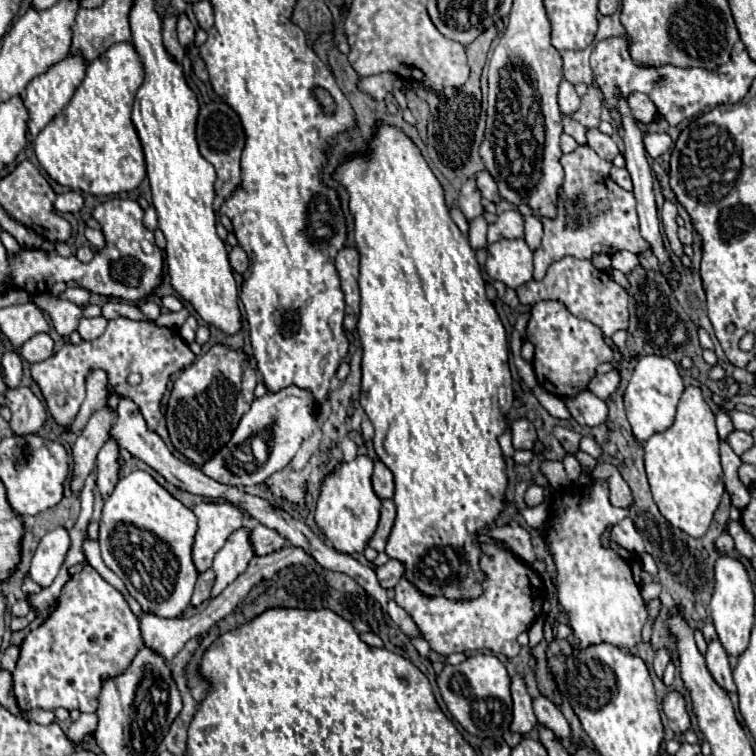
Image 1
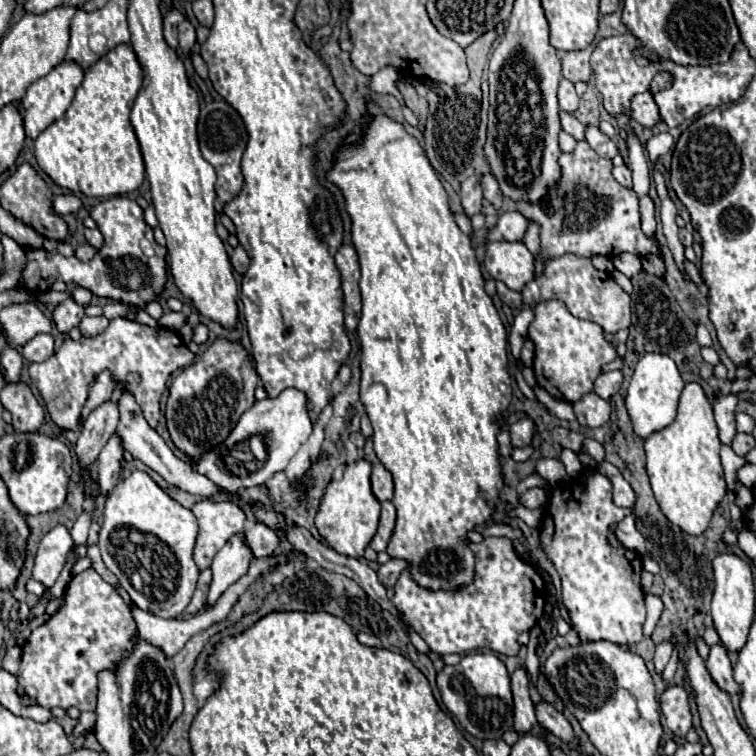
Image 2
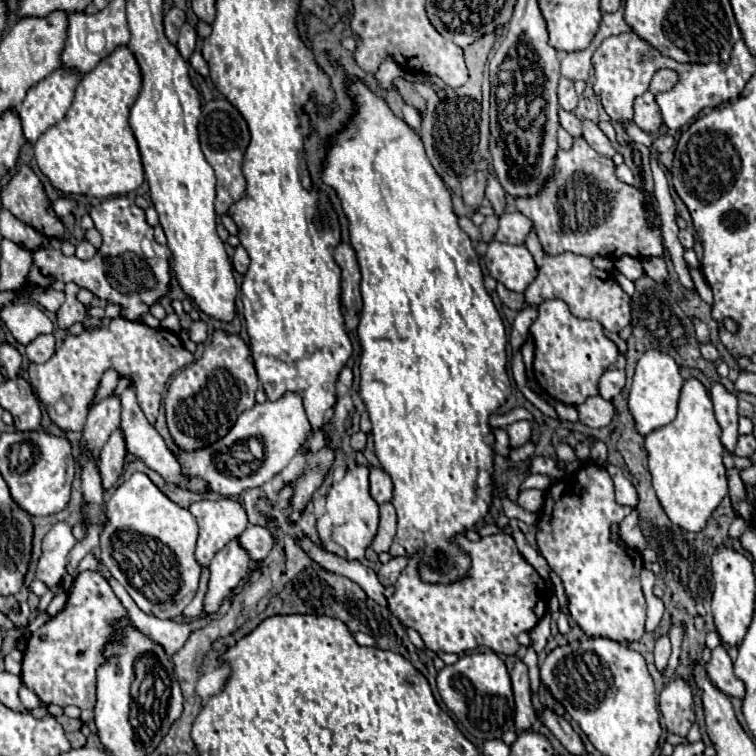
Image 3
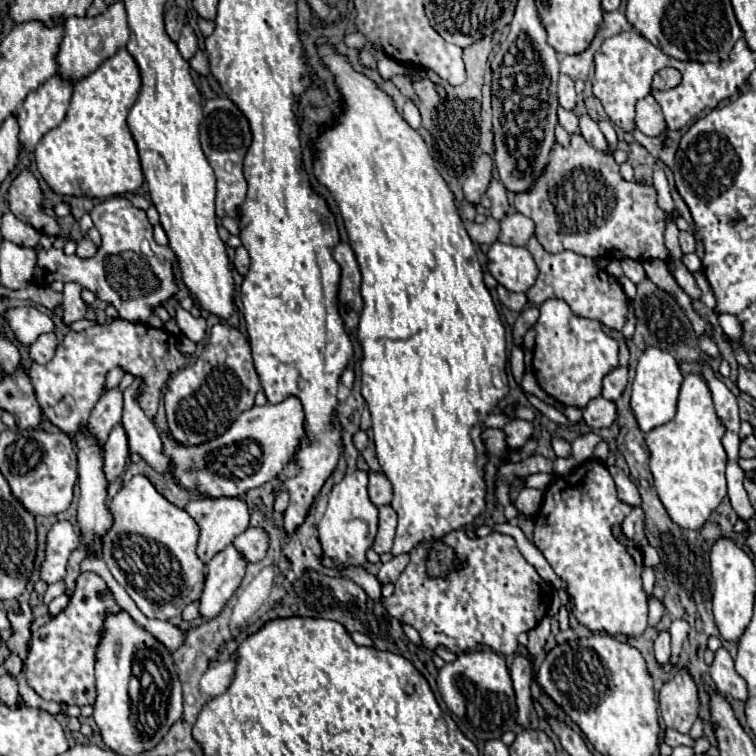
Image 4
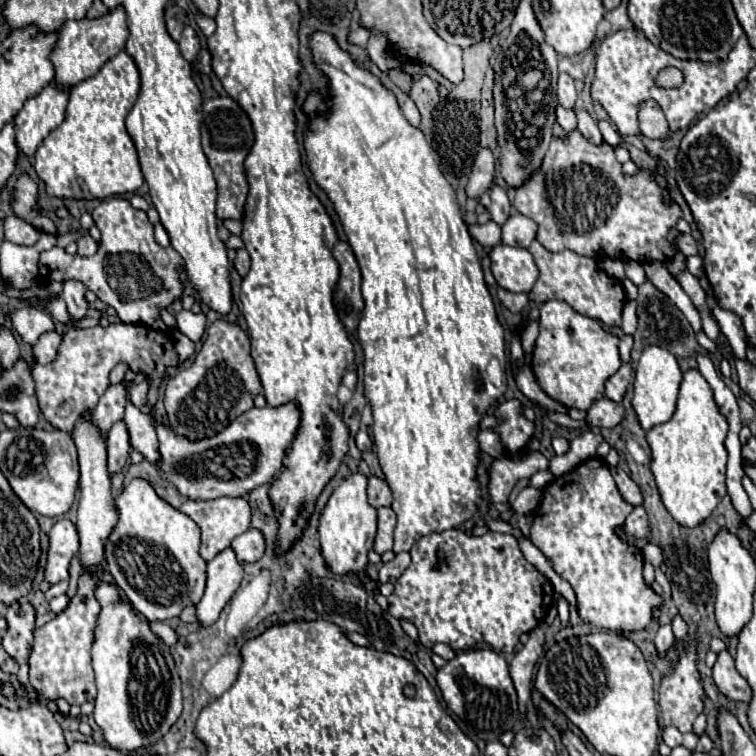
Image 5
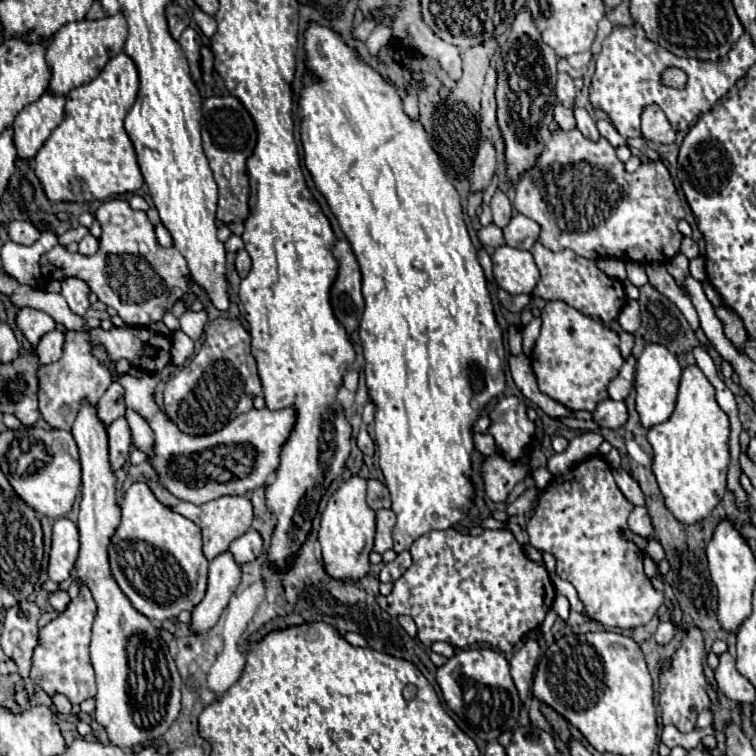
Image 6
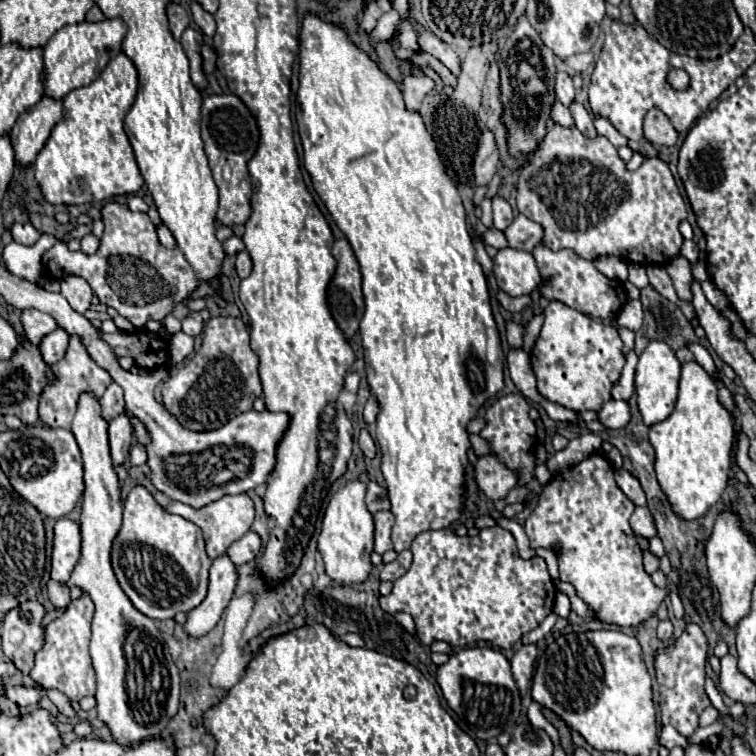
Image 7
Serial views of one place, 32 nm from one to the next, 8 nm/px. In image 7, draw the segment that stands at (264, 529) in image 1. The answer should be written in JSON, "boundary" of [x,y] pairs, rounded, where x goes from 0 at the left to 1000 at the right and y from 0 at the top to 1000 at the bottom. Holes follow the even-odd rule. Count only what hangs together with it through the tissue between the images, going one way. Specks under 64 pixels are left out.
{"boundary":[[[328,704],[323,706],[317,714],[312,714],[304,725],[302,725],[302,735],[304,741],[312,746],[312,749],[320,749],[325,743],[333,743],[339,741],[339,735],[344,733],[344,725],[347,725],[347,714],[341,706],[336,704]]]}

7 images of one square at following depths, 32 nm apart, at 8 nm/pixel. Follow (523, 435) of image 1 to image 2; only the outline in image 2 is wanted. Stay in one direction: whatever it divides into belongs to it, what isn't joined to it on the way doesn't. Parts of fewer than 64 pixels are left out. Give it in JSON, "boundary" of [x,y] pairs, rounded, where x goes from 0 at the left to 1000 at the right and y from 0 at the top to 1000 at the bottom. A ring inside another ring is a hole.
{"boundary":[[[685,556],[680,561],[672,563],[675,579],[677,579],[677,590],[688,593],[688,590],[698,590],[704,585],[704,571],[706,571],[706,558],[701,556]]]}

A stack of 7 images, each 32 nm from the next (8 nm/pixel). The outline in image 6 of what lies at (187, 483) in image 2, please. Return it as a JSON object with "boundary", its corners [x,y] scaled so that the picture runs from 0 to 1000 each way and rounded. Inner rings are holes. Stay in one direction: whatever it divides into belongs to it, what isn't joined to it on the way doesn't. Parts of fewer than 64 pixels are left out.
{"boundary":[[[169,542],[167,545],[167,556],[172,561],[172,569],[175,569],[175,582],[177,582],[177,590],[183,590],[185,595],[190,595],[193,601],[201,598],[201,569],[198,563],[190,558],[190,553],[185,553],[177,542]]]}

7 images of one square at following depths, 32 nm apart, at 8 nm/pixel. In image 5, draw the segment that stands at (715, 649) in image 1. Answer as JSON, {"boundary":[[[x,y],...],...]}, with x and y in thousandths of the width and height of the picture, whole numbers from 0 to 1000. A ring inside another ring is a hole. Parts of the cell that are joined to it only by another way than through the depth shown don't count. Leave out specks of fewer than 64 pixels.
{"boundary":[[[963,860],[950,865],[950,876],[942,884],[942,894],[944,894],[950,913],[960,923],[974,926],[974,929],[992,929],[995,926],[995,910],[971,884],[971,870],[963,865]]]}

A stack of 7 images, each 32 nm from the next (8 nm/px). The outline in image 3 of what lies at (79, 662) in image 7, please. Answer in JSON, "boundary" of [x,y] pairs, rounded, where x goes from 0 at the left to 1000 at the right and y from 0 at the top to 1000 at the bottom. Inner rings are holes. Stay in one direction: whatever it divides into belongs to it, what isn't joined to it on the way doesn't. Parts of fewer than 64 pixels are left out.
{"boundary":[[[119,759],[122,770],[122,802],[111,794],[111,783],[95,780],[90,786],[90,799],[85,804],[85,815],[74,812],[58,828],[40,839],[32,876],[29,876],[29,899],[40,913],[45,913],[58,929],[69,929],[77,934],[98,931],[108,937],[124,937],[127,931],[127,884],[135,878],[135,857],[140,847],[156,839],[148,833],[146,823],[161,815],[161,802],[151,788],[148,778],[132,759]],[[111,810],[135,810],[135,815],[114,815]]]}

